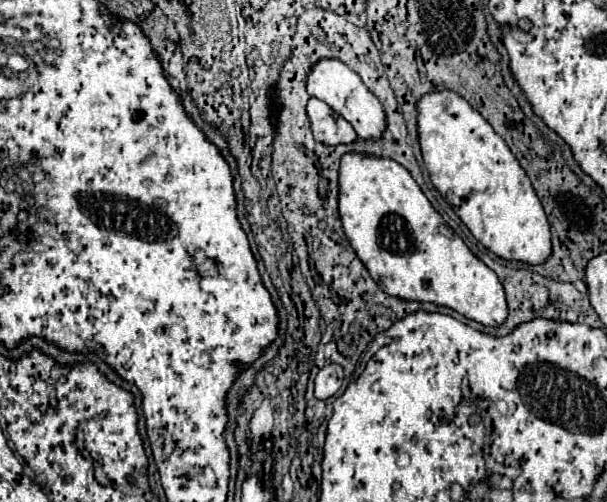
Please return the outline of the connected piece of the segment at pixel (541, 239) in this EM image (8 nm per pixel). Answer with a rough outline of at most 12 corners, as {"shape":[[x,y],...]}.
{"shape":[[458,93],[418,103],[430,181],[502,259],[550,253],[506,141]]}

